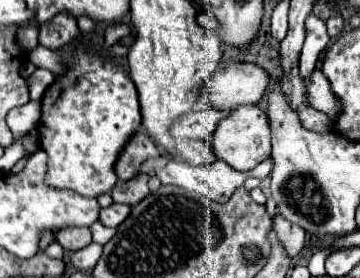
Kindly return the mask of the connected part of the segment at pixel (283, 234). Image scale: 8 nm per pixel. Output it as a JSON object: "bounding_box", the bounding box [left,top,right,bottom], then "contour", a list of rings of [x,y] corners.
{"bounding_box":[274,215,306,257],"contour":[[[280,215],[274,217],[274,233],[278,237],[278,241],[282,243],[284,251],[288,257],[298,257],[298,253],[304,249],[304,241],[306,241],[306,233],[302,231],[302,227],[280,219]]]}

